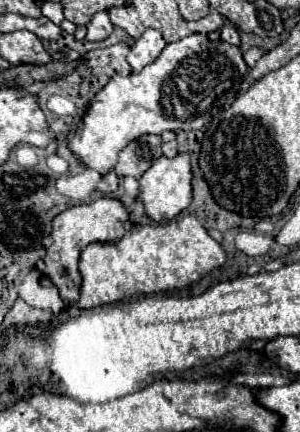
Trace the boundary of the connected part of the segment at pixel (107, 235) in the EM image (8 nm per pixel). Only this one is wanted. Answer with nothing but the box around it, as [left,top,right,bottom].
[43,196,129,304]

